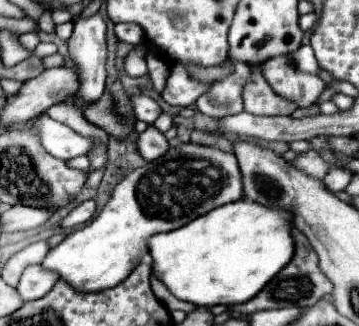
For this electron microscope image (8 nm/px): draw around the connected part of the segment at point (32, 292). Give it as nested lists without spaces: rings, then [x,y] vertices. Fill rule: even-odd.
[[[30,265],[24,269],[16,289],[22,301],[34,301],[46,295],[54,287],[56,281],[58,281],[58,275],[54,275],[52,271],[42,271],[40,265]]]

